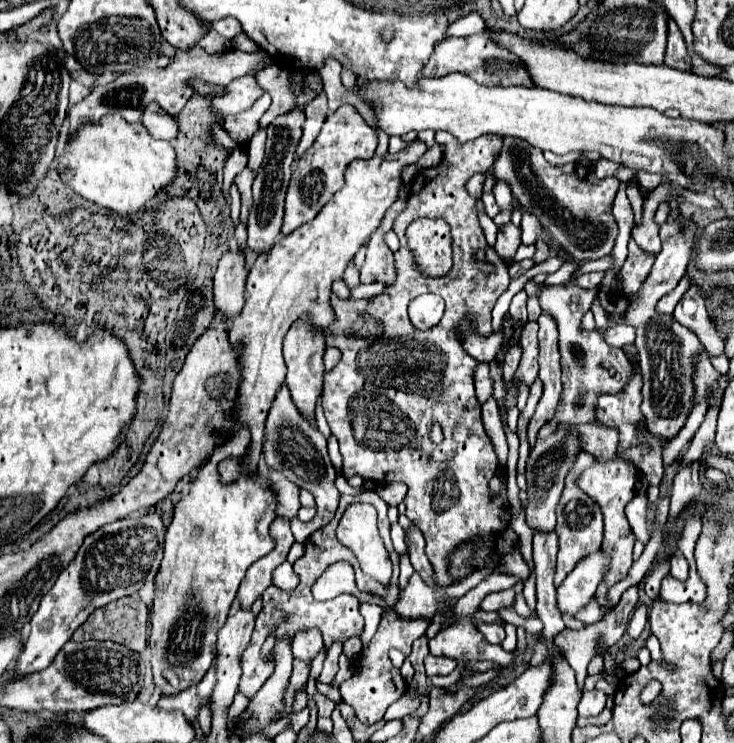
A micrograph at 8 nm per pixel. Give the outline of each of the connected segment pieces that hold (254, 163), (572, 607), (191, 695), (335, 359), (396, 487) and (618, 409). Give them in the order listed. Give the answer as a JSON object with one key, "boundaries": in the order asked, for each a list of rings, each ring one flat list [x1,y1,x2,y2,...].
{"boundaries":[[[260,128,248,146,248,168,252,172,258,172,258,166,262,166,262,158,264,158,264,148,266,148,266,130,268,128]],[[604,550,590,554,590,558,582,558,556,590,558,610,576,618,576,614,594,598,596,588,606,578,606,570,610,570,610,556]],[[216,664,206,672,206,678,202,678,202,682,190,686,188,690,182,690,180,694,160,698,158,706,162,706,162,710,184,710,186,720,192,724,198,718,198,706,202,706,202,702,206,702,210,708,210,690,214,690,214,682,216,682]],[[327,347,324,354,325,372,330,371,340,360,341,352,335,347]],[[398,482,398,484,386,484,386,486,376,486,376,492,390,506,398,506,404,500,404,496,406,496,406,486,402,482]],[[634,366,634,376,620,394,598,398,598,406,596,406,598,422,620,428,618,450,626,450,636,442,636,436,634,436,636,426,644,422,640,414,640,402,642,402,640,388,642,388,640,368]]]}

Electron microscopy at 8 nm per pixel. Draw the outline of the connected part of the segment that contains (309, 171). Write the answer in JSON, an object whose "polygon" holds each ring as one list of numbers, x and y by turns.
{"polygon":[[352,104,340,106,334,114,330,114,316,138,316,142,302,154,296,172,292,174,292,182,286,194,286,214,282,234,290,234,300,224,310,222,322,206,344,186,346,166,356,158,372,158,376,150,376,134,360,116,360,112]]}

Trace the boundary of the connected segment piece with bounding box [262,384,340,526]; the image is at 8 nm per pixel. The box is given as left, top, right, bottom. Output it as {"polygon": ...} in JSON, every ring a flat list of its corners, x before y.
{"polygon":[[286,384,280,386,270,414,266,418,266,434,264,434,264,448,262,448,264,460,272,470,278,470,282,476,286,476,290,482,294,482,300,488,306,488,316,498,318,514,312,520,314,524,326,526,338,508,338,490,334,486,336,470,328,458,326,452,326,438,320,434,320,430,302,418,302,412,294,406,290,398,290,390,286,390]]}

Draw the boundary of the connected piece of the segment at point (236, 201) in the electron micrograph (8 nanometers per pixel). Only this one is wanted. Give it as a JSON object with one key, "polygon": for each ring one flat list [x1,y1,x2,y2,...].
{"polygon":[[233,183,230,188,230,208,231,208,231,218,236,227,239,223,241,198,235,183]]}

